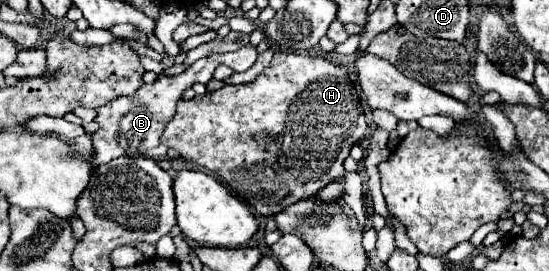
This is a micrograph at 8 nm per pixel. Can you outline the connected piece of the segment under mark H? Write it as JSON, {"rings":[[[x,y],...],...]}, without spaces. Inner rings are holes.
{"rings":[[[276,51],[270,65],[252,81],[252,83],[244,83],[244,85],[224,85],[218,91],[206,93],[206,95],[196,95],[190,101],[178,101],[178,113],[174,115],[174,119],[166,125],[166,131],[162,133],[162,145],[172,147],[180,153],[180,157],[184,157],[186,161],[192,161],[198,167],[204,167],[208,171],[212,171],[214,175],[218,175],[220,179],[224,179],[224,183],[230,187],[230,191],[234,195],[238,195],[240,199],[244,199],[250,207],[254,207],[254,211],[258,211],[260,215],[276,215],[282,209],[294,205],[300,199],[310,199],[314,197],[314,193],[318,193],[318,189],[326,187],[332,181],[342,181],[344,179],[344,159],[350,155],[350,147],[354,143],[358,143],[364,135],[366,135],[366,117],[364,117],[364,109],[360,103],[360,95],[352,83],[352,79],[348,77],[348,69],[338,67],[330,61],[326,61],[324,57],[312,57],[312,55],[300,55],[300,53],[284,53],[284,51]]]}

